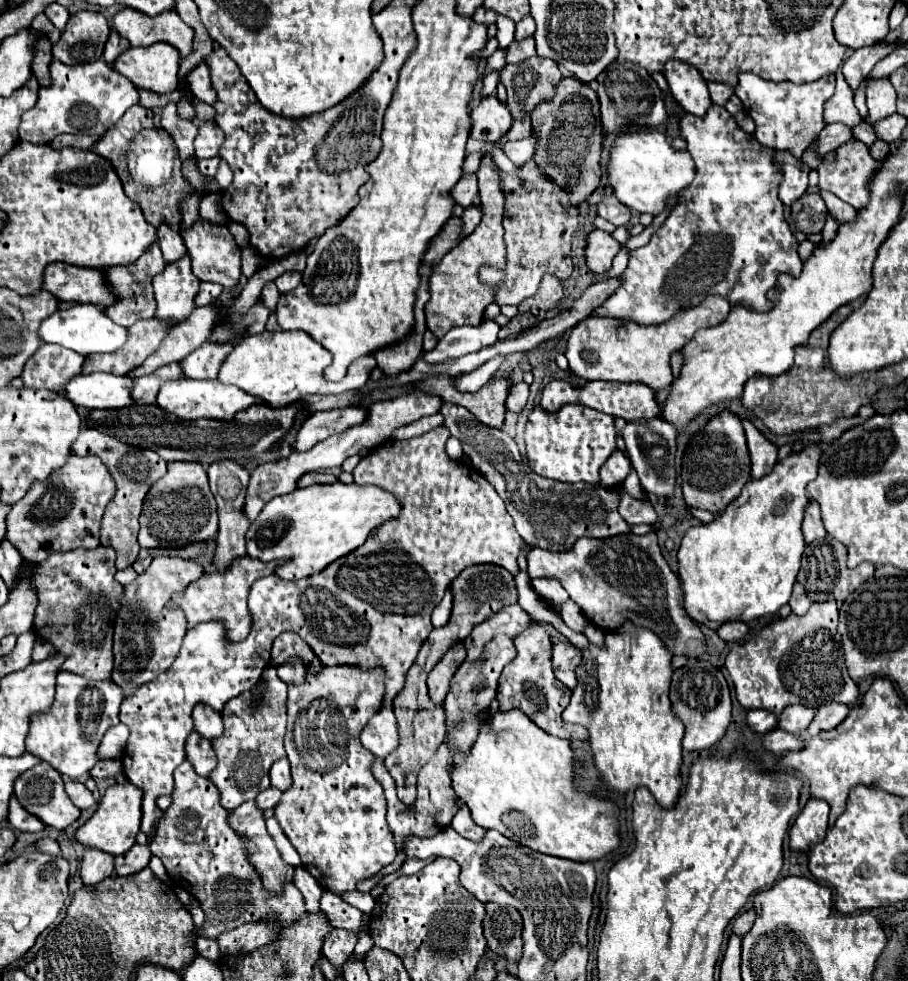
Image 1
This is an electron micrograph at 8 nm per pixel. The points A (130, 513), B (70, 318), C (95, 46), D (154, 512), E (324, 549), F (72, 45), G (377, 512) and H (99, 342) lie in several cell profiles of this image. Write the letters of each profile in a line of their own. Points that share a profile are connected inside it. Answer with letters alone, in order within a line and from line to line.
A
B H
C F
D
E G

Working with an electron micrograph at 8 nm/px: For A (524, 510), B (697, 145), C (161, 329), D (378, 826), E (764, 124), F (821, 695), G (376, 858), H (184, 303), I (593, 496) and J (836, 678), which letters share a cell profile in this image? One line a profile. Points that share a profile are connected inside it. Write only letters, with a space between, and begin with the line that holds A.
A I
B
C
D G
E
F J
H

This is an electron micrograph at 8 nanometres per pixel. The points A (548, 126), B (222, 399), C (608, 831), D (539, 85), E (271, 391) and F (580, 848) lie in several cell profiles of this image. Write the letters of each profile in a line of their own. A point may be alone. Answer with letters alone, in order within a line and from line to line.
A
B
C F
D
E

